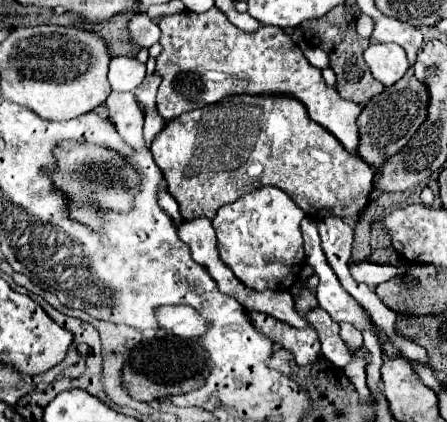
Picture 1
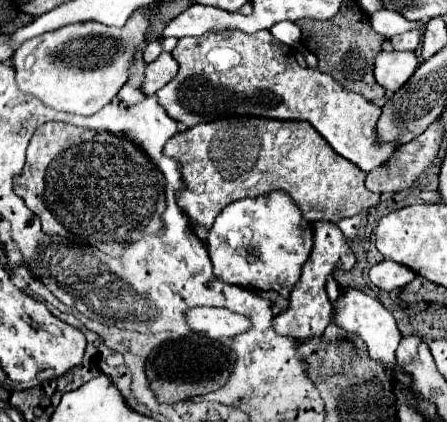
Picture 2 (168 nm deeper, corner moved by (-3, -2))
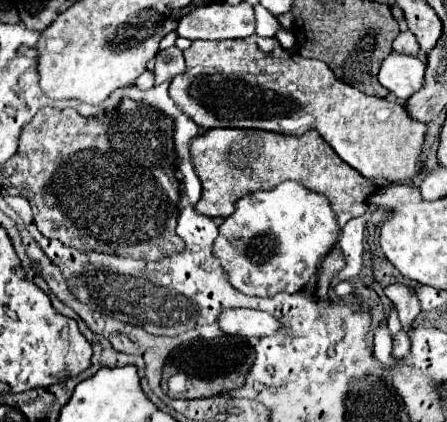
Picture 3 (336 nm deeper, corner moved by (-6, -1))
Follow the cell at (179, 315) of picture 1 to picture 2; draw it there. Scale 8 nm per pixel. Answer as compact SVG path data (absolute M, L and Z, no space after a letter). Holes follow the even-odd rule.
M192 308L186 314L190 328L212 340L234 338L252 328L250 318L230 312L226 308Z

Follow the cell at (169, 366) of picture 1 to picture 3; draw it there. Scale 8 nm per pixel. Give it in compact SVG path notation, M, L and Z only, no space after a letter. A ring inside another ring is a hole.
M221 335L213 341L197 341L193 345L187 347L177 347L175 351L171 351L171 355L165 361L163 367L163 381L161 387L169 397L175 399L197 399L197 397L213 397L225 391L231 391L239 385L243 385L247 369L251 367L251 361L255 359L253 355L253 347L241 339L241 337L231 337L231 335ZM175 373L185 373L189 377L187 381L187 391L173 395L167 387L167 381L175 375Z

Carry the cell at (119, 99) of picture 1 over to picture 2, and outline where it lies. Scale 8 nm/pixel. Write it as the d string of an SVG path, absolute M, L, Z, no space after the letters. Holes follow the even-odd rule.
M124 84L122 90L118 92L118 98L120 98L120 102L124 102L126 106L132 106L132 104L144 100L144 92L142 92L140 88L134 88L134 86L130 86L130 84Z

